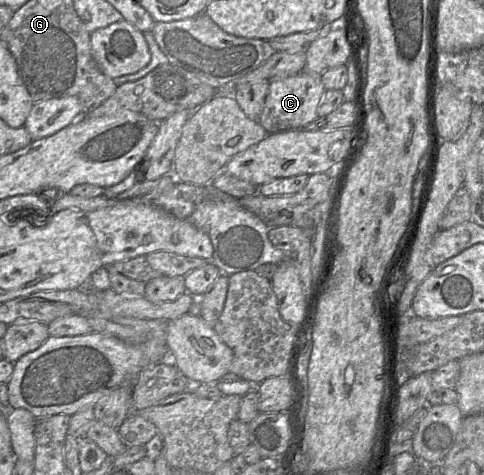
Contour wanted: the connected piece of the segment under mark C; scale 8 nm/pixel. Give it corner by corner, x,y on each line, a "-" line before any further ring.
302,72
294,76
275,78
269,81
264,108
258,119
268,135
302,129
318,117
317,108
326,91
320,80
320,75

